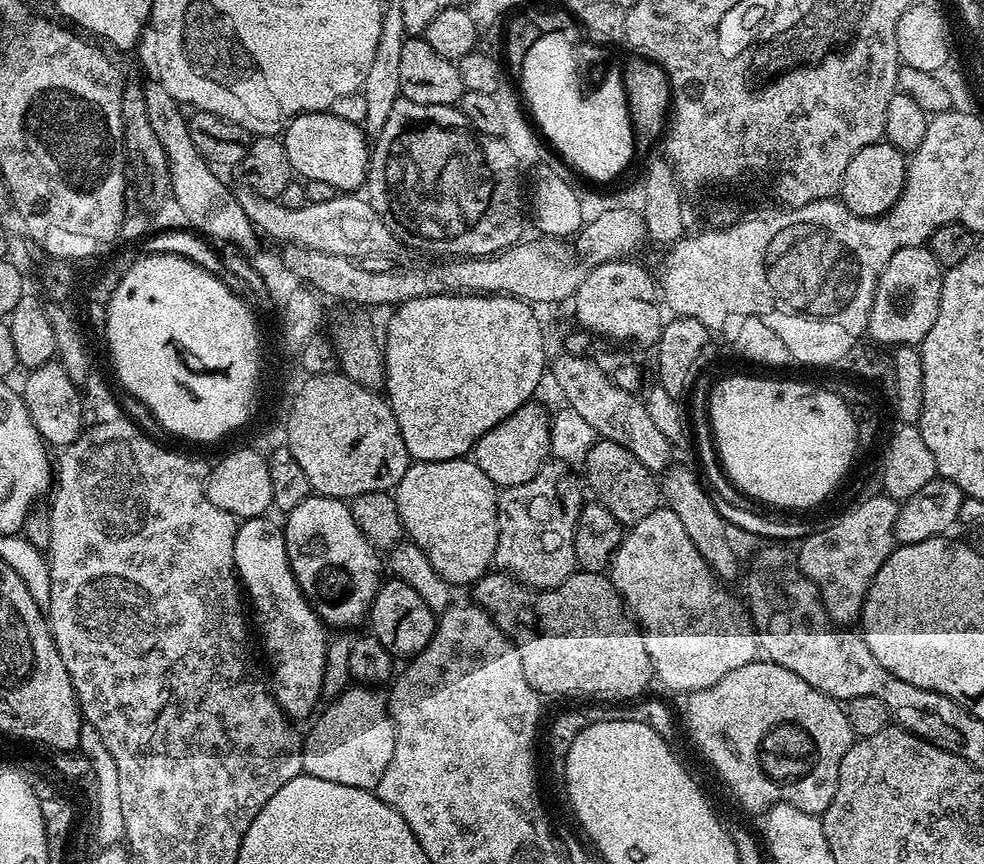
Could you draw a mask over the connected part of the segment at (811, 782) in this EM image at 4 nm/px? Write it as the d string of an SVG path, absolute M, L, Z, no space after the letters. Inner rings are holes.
M757 658L746 666L738 666L738 670L730 670L730 674L726 674L726 678L714 682L714 686L706 686L702 690L691 693L687 700L688 732L692 735L697 750L708 759L709 766L724 779L725 788L734 797L735 802L740 803L746 811L764 814L774 804L788 803L790 806L797 807L798 810L805 811L806 814L819 817L826 810L826 806L830 806L830 798L834 798L834 790L838 790L838 770L842 766L842 758L854 742L852 727L846 718L841 701L814 690L806 682L802 682L802 678L798 678L798 674L793 674L791 670L786 670L786 666L778 666L773 660L767 658ZM780 720L802 722L812 732L812 736L818 740L818 746L820 746L818 752L820 752L822 764L816 766L814 774L800 784L800 792L770 792L772 790L770 784L766 784L764 788L756 788L756 780L752 782L754 788L742 786L742 792L740 792L740 788L736 784L738 774L748 776L748 778L754 776L756 770L754 770L754 764L750 762L750 756L752 756L752 760L756 760L754 758L756 748L768 746L768 738L764 732L766 732L766 728L770 728L772 724L776 724Z

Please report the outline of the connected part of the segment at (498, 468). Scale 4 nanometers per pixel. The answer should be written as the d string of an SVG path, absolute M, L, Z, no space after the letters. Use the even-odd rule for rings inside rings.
M537 402L522 405L510 418L498 422L498 426L491 428L474 449L476 465L490 478L497 489L513 488L522 482L530 482L534 474L549 459L551 446L551 430L549 428L550 412Z

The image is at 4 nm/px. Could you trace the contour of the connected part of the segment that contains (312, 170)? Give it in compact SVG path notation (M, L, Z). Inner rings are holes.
M331 111L304 112L288 123L282 133L282 139L286 158L290 158L290 166L297 177L305 181L326 182L340 194L352 194L365 187L370 140L361 125L335 116Z

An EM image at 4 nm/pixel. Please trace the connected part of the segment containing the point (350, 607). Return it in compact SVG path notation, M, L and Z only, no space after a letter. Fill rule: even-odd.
M315 494L307 496L304 501L298 506L294 506L292 512L287 513L286 519L283 521L282 527L284 530L284 541L286 542L286 550L288 551L288 557L290 558L290 566L294 570L294 578L298 582L298 586L302 590L302 594L307 598L309 606L314 609L319 615L325 625L336 627L336 630L348 630L351 624L356 624L360 619L367 617L372 610L372 603L376 597L376 591L380 589L382 583L382 575L380 576L380 564L382 568L382 560L378 557L377 549L372 547L369 540L364 537L362 530L358 530L358 526L354 522L352 517L351 507L343 500L336 500L333 496L317 496Z

